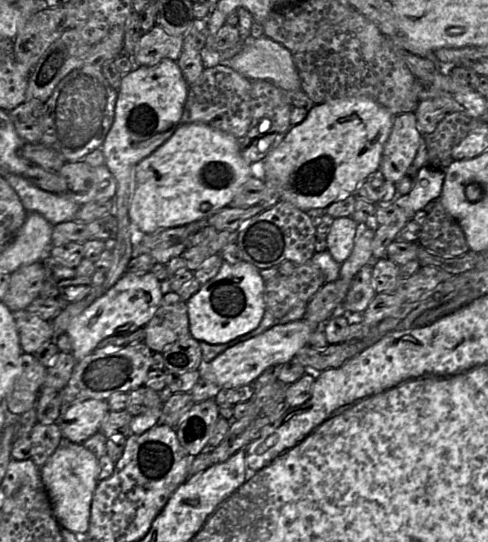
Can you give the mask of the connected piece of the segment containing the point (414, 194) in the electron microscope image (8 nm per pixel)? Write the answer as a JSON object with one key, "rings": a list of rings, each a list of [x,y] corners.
{"rings":[[[429,165],[418,169],[415,184],[405,197],[396,197],[395,202],[413,215],[435,199],[439,199],[444,181],[444,170]]]}

